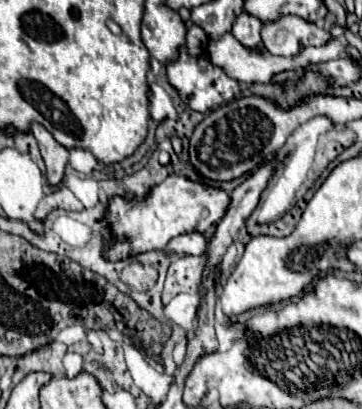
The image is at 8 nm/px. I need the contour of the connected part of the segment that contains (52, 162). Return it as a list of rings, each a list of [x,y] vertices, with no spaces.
[[[33,123],[31,125],[31,131],[39,143],[39,149],[41,149],[41,157],[45,161],[45,167],[47,167],[47,181],[51,185],[59,185],[63,181],[63,169],[67,165],[67,157],[69,157],[69,151],[59,145],[55,141],[55,137],[39,123]]]

